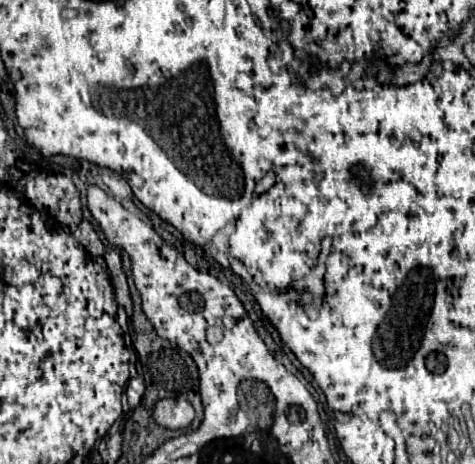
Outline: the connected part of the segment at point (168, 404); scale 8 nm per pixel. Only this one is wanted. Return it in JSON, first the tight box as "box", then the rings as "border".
{"box":[152,397,194,429],"border":[[[184,397],[160,399],[154,405],[152,419],[166,429],[186,429],[194,419],[194,409]]]}

